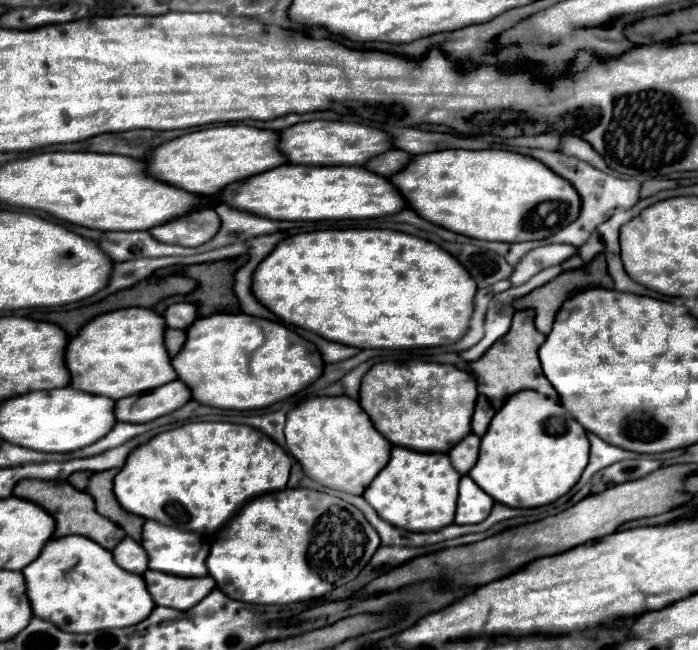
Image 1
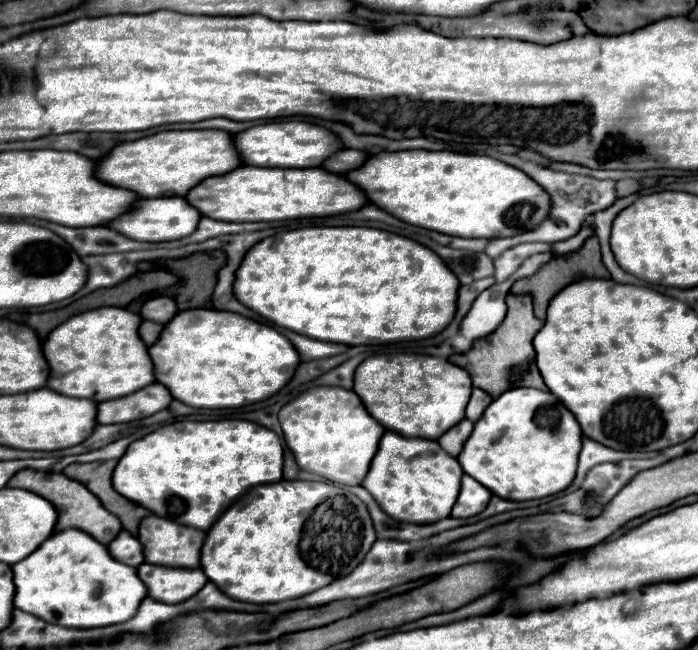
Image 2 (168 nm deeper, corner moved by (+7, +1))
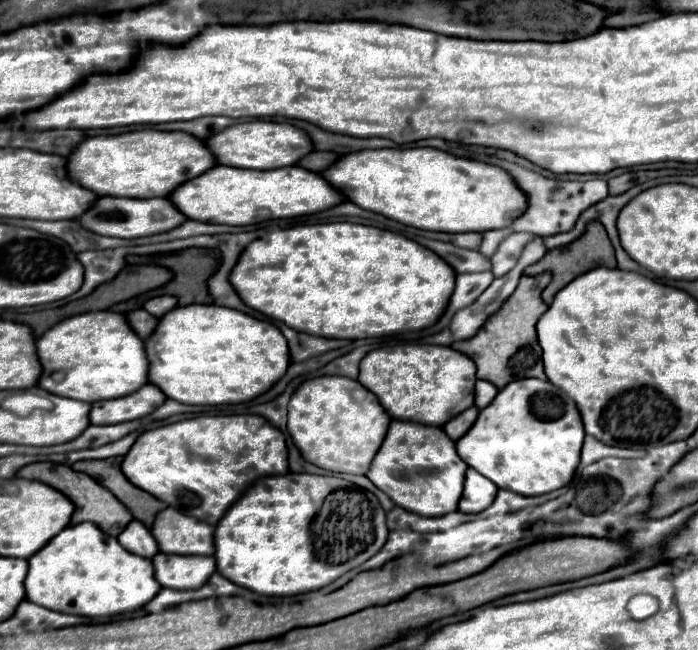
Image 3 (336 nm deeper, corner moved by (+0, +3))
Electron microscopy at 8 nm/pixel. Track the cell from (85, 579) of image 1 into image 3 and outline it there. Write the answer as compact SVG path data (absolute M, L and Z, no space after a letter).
M92 522L64 528L28 564L28 576L24 580L26 598L64 614L98 618L138 610L162 588L154 578L150 558L140 558L124 550L116 538L104 534Z

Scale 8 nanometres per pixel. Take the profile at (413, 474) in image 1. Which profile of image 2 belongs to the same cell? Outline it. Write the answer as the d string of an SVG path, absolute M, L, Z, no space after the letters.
M385 432L361 486L377 500L377 504L381 504L381 510L389 512L395 520L431 524L451 514L459 494L461 476L463 470L459 462L437 442L409 440L395 432Z

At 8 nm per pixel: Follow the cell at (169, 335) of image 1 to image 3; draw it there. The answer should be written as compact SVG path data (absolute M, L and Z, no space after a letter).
M130 310L128 314L126 314L126 320L128 320L128 324L132 326L132 330L144 340L144 338L148 338L152 332L154 332L154 328L156 328L156 324L158 324L158 320L156 318L152 318L146 310Z

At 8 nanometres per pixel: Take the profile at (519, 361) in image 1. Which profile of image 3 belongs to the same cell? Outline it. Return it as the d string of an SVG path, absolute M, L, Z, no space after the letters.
M542 272L538 276L522 276L514 294L504 306L484 322L484 326L468 340L454 342L452 346L470 356L478 368L476 376L492 382L496 388L504 388L508 382L520 378L546 378L542 363L542 348L536 338L536 322L546 312L546 304L540 298L542 290L550 284L552 274Z

